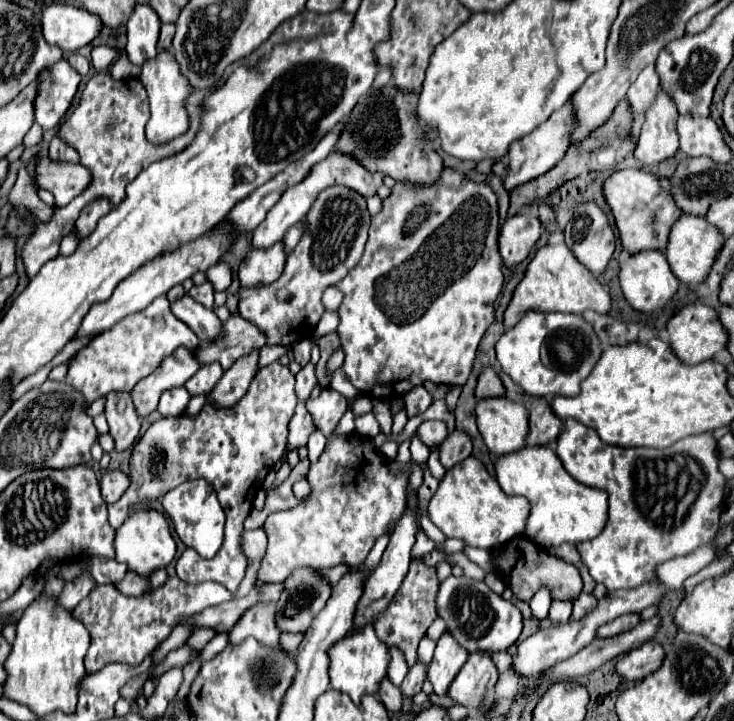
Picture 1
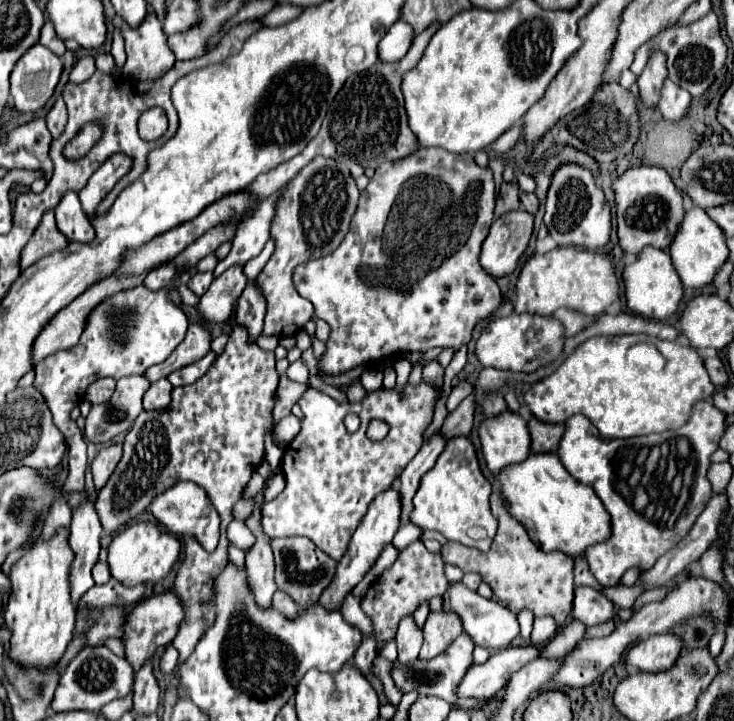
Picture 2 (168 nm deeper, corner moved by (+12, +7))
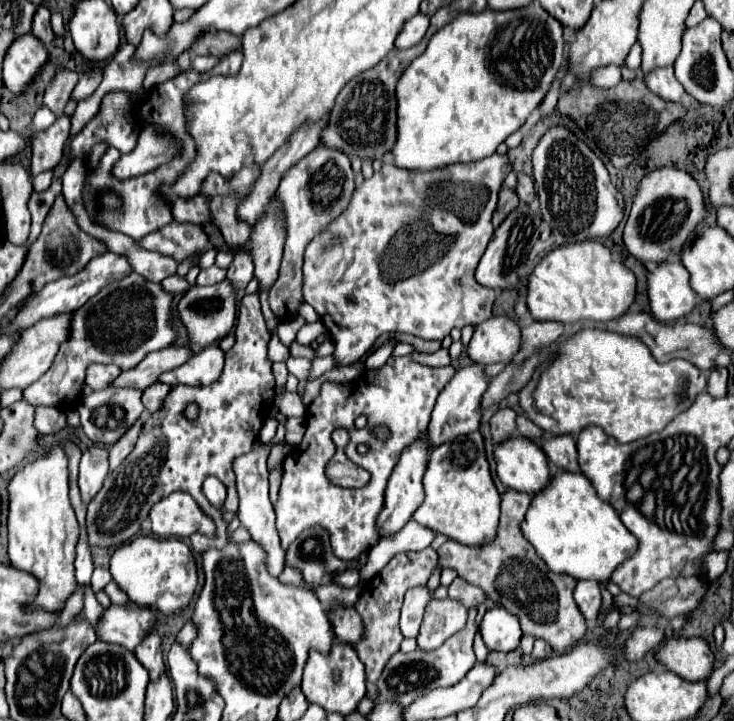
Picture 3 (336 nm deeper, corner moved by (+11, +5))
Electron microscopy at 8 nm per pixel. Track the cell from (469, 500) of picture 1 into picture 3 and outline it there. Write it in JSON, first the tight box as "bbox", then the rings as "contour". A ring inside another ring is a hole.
{"bbox":[413,432,501,546],"contour":[[[471,432],[463,438],[433,448],[423,478],[423,486],[425,486],[425,500],[413,514],[413,518],[421,526],[445,534],[447,538],[467,546],[479,546],[495,538],[501,496],[489,472],[481,432]]]}

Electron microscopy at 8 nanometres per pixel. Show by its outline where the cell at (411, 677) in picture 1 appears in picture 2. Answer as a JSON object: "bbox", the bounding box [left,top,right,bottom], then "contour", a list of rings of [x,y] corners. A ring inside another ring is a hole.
{"bbox":[396,616,422,668],"contour":[[[406,616],[400,622],[396,642],[398,642],[398,660],[396,662],[400,666],[408,668],[408,664],[412,664],[412,660],[418,660],[418,652],[422,646],[422,632],[416,628],[412,616]]]}

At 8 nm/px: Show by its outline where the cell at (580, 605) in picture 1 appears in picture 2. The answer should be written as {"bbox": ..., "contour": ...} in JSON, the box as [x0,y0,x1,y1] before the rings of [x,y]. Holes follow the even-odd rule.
{"bbox":[572,586,616,626],"contour":[[[578,586],[574,590],[572,618],[580,620],[584,626],[604,624],[616,618],[616,606],[606,600],[598,590],[590,586]]]}

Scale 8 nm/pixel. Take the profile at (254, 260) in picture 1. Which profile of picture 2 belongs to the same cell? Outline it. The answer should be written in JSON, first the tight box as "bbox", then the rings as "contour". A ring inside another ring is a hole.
{"bbox":[198,264,248,322],"contour":[[[234,264],[220,278],[212,282],[208,292],[200,298],[198,310],[206,322],[224,322],[232,316],[234,304],[248,286],[242,264]]]}

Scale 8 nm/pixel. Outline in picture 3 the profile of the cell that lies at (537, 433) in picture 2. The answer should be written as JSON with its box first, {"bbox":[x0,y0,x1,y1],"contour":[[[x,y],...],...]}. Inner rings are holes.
{"bbox":[541,434,581,472],"contour":[[[571,434],[567,436],[555,436],[549,438],[545,436],[541,440],[541,448],[547,454],[551,466],[563,472],[581,472],[579,462],[577,462],[577,448],[575,448],[575,438]]]}

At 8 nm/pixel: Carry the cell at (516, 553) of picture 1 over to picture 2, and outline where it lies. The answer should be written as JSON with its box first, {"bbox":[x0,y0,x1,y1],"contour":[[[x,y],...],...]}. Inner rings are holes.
{"bbox":[442,492,574,626],"contour":[[[492,492],[492,508],[494,516],[498,518],[498,532],[492,540],[492,548],[488,552],[480,552],[464,544],[448,542],[442,546],[442,560],[458,566],[462,572],[478,572],[482,580],[492,588],[494,596],[502,600],[514,614],[518,614],[522,608],[528,608],[534,612],[534,616],[550,614],[558,626],[566,624],[574,598],[572,558],[564,556],[564,552],[544,552],[540,546],[536,546],[528,538],[526,530],[518,524],[518,520],[506,512],[496,492]]]}

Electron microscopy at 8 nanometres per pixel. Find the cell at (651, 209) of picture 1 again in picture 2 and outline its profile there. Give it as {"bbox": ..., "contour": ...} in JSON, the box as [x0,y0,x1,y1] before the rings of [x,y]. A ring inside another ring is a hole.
{"bbox":[612,166,684,254],"contour":[[[656,166],[630,168],[612,182],[612,190],[616,200],[616,222],[622,250],[638,254],[644,246],[654,246],[662,250],[668,248],[684,216],[682,194],[676,190],[668,172]]]}

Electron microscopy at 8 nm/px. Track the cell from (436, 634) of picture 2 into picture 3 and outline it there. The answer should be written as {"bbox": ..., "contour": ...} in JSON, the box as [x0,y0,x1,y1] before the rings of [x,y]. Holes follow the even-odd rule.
{"bbox":[417,598,467,650],"contour":[[[433,598],[425,608],[421,630],[417,636],[419,648],[421,650],[439,648],[449,636],[463,630],[465,622],[467,622],[467,608],[459,600]]]}

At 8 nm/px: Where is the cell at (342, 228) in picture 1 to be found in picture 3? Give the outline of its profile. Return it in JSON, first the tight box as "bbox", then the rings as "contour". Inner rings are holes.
{"bbox":[269,146,355,320],"contour":[[[317,146],[313,152],[309,152],[285,178],[281,178],[281,184],[277,188],[277,198],[285,208],[287,214],[287,240],[285,240],[285,252],[283,262],[279,268],[279,278],[271,288],[269,304],[275,316],[281,320],[289,320],[297,314],[299,306],[303,304],[301,286],[303,286],[303,252],[307,244],[313,240],[315,234],[319,234],[331,220],[341,214],[349,206],[351,194],[353,194],[355,182],[353,182],[353,170],[351,162],[341,150],[329,150],[325,146]]]}

